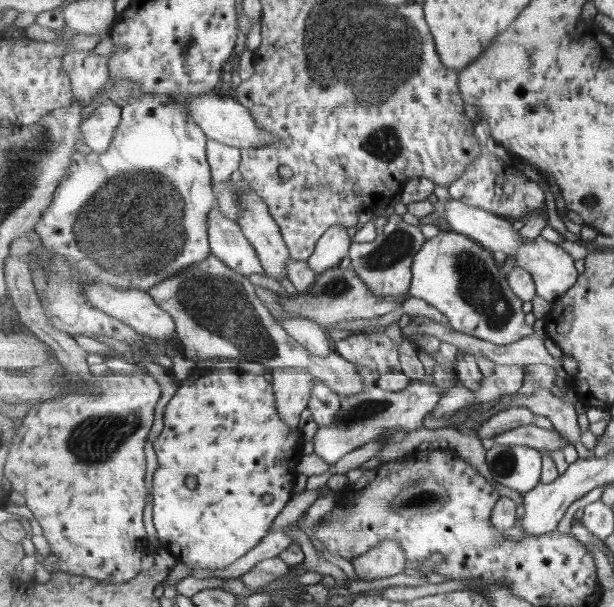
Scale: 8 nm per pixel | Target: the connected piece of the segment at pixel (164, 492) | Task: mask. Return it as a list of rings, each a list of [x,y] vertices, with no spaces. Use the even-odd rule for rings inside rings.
[[[172,356],[173,366],[171,371],[180,377],[180,388],[175,397],[166,406],[164,412],[164,427],[159,437],[154,441],[157,456],[159,456],[159,470],[155,472],[155,504],[153,504],[153,523],[158,534],[158,540],[162,548],[169,549],[179,560],[189,566],[189,568],[209,568],[219,570],[237,562],[243,558],[250,550],[253,550],[265,536],[268,536],[272,529],[272,524],[277,517],[280,517],[289,501],[294,495],[295,478],[299,460],[303,457],[303,436],[301,430],[293,432],[292,428],[282,419],[278,411],[275,388],[273,380],[267,380],[263,375],[241,372],[237,369],[214,369],[221,366],[220,359],[189,359],[186,356]],[[187,476],[196,476],[198,485],[191,490],[187,486]],[[271,494],[273,499],[270,503],[263,502],[263,496]]]

